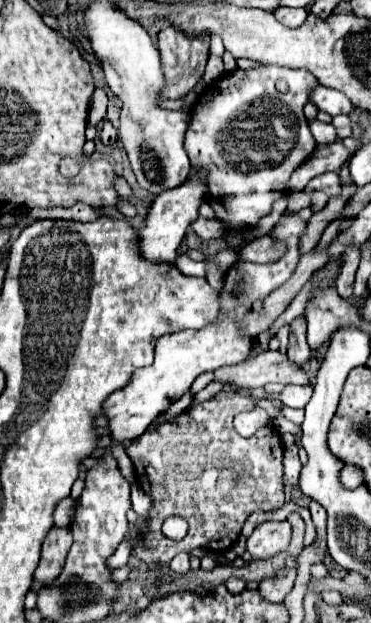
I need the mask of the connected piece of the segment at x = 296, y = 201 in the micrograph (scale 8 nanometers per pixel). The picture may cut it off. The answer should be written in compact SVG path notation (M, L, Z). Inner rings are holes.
M301 192L288 196L287 209L292 212L297 212L310 204L310 196L302 194Z

